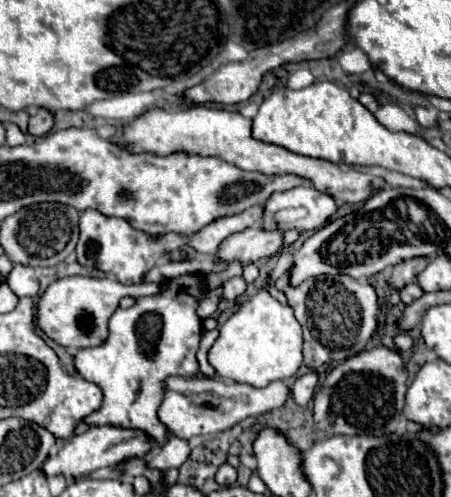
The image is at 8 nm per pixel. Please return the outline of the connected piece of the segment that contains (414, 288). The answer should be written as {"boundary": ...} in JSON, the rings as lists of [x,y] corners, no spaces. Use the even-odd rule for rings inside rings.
{"boundary":[[[410,283],[408,287],[404,287],[402,291],[400,291],[400,299],[402,299],[402,303],[412,303],[412,301],[416,301],[420,295],[424,295],[424,291],[420,289],[420,285],[418,283]]]}

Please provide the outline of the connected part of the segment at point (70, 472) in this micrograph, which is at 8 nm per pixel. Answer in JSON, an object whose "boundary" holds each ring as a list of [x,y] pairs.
{"boundary":[[[112,425],[90,427],[86,433],[70,437],[56,455],[48,455],[48,459],[42,463],[42,473],[46,477],[60,475],[66,481],[70,481],[76,477],[84,477],[84,475],[88,475],[100,467],[118,465],[120,461],[124,461],[128,457],[144,457],[154,447],[156,447],[156,443],[148,435],[144,435],[142,431],[122,429],[122,427],[112,427]]]}

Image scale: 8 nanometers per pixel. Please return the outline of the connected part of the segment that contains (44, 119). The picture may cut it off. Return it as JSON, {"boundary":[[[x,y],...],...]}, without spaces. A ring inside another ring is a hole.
{"boundary":[[[38,109],[38,113],[34,117],[30,117],[30,123],[28,123],[28,133],[32,137],[42,137],[46,135],[54,125],[54,117],[50,111],[46,109]]]}

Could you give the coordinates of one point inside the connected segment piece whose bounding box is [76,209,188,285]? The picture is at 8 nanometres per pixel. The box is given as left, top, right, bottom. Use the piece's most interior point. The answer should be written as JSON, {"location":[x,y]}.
{"location":[110,243]}

